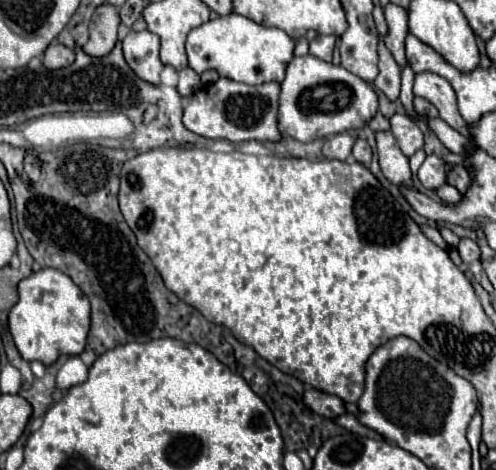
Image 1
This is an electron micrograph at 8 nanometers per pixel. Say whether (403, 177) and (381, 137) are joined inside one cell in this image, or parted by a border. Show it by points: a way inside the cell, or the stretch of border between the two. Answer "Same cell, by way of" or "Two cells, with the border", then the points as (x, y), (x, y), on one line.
Same cell, by way of (387, 152)

